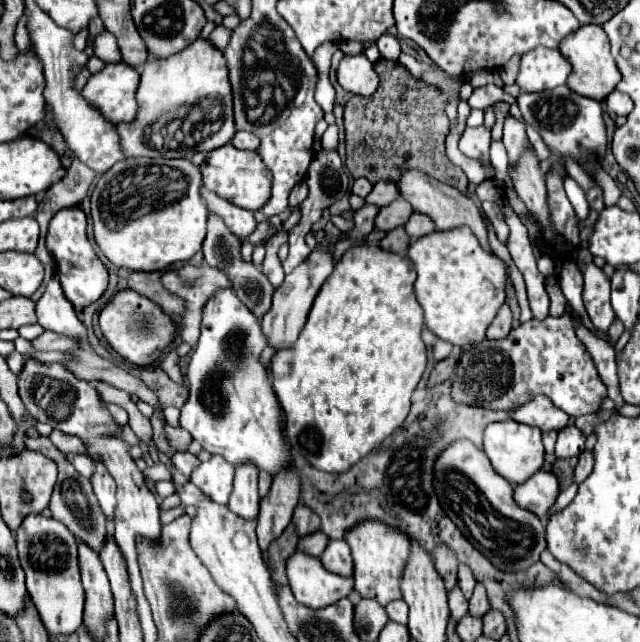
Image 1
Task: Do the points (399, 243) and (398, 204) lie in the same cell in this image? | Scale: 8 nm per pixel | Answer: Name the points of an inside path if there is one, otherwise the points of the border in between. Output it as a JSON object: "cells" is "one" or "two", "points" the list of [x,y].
{"cells":"two","points":[[386,232],[399,228],[401,225],[405,226]]}

